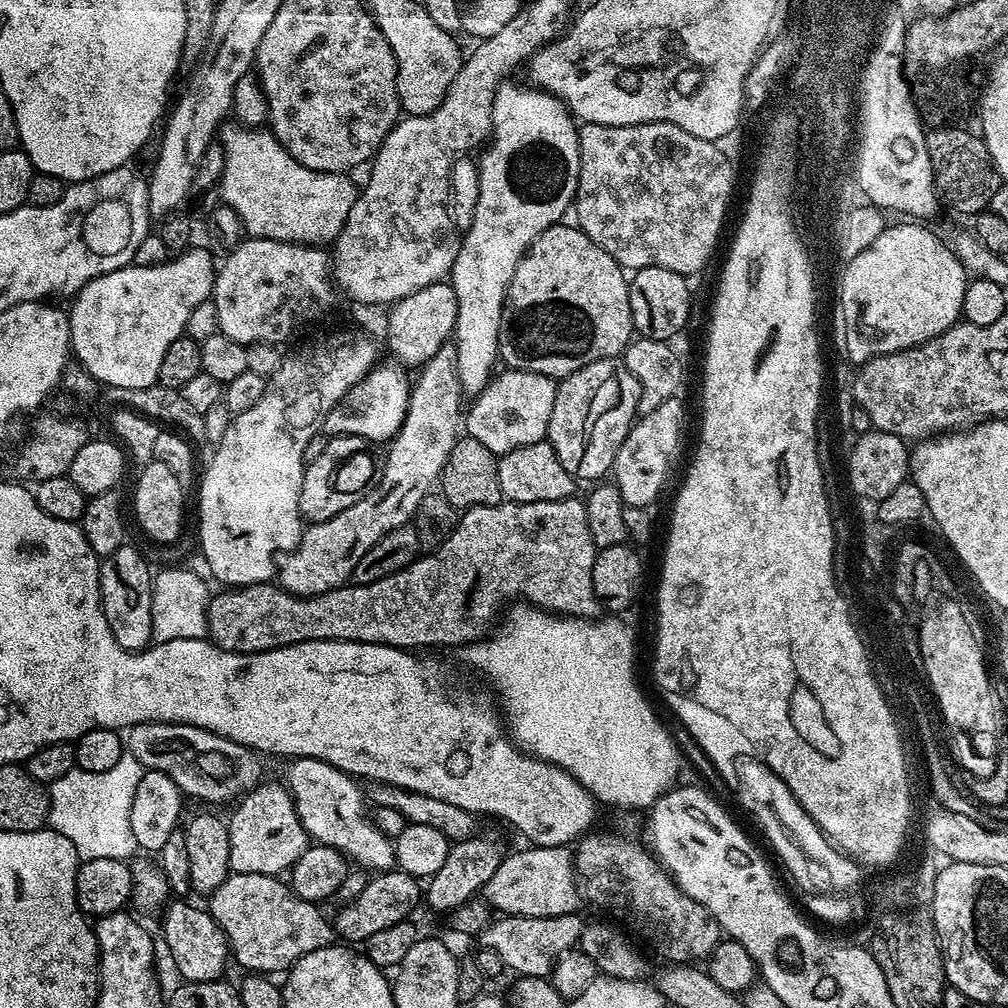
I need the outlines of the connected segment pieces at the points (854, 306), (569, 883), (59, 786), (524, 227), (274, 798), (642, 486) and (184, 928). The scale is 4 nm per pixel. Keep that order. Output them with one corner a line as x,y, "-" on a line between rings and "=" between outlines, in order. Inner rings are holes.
918,222
900,223
904,224
896,224
893,228
892,225
885,227
884,232
878,234
878,238
874,238
874,242
870,242
870,246
866,246
866,250
862,250
862,254
858,254
853,260
849,260
843,265
844,273
840,276
840,312
844,315
844,352
856,366
865,364
868,360
878,358
882,354
894,354
907,348
918,348
927,340
933,340
936,336
943,334
962,316
962,294
966,294
966,286
970,279
962,266
962,262
958,262
958,258
948,249
943,239
937,233
935,236
934,233
926,229
928,227
=
528,846
525,852
512,852
501,859
498,870
494,870
494,878
486,882
482,893
488,907
505,916
525,916
526,918
554,918
570,916
577,911
580,900
582,904
582,888
578,883
574,856
567,847
542,848
=
126,754
118,758
118,766
102,774
73,770
70,774
58,778
58,782
50,786
48,801
48,824
52,831
74,842
74,850
81,861
94,858
114,858
127,861
128,855
137,851
134,830
130,830
130,806
134,802
134,790
138,790
138,782
142,782
145,771
146,769
132,755
=
510,82
501,83
494,94
492,134
487,141
486,147
483,149
483,152
485,151
484,157
480,160
480,193
476,196
476,209
472,212
472,225
469,226
468,232
466,228
466,231
463,233
460,249
458,250
458,258
454,262
450,273
450,283
456,295
456,305
458,306
456,327
454,329
454,343
456,345
456,357
458,358
458,378
460,379
460,389
466,394
481,392
494,375
494,369
492,369
492,367
498,364
500,354
500,323
502,322
502,314
504,313
504,300
508,297
508,287
514,278
514,270
518,266
518,262
523,258
524,253
532,247
532,243
536,241
551,224
561,223
561,221
567,217
564,216
567,212
569,215
570,209
573,207
576,199
576,191
578,190
578,174
580,173
580,130
572,113
568,111
568,107
564,105
557,96
551,96
549,92
542,92
538,88
525,86
523,83
521,83
522,85
508,83
=
261,783
259,789
248,793
235,805
232,817
227,817
228,833
230,834
230,866
232,872
241,872
242,874
264,874
279,877
291,869
298,858
310,846
310,837
308,831
302,826
302,822
296,813
296,807
292,801
292,795
289,794
287,787
283,783
268,784
=
680,398
662,402
650,414
639,417
629,428
622,446
612,463
611,475
616,489
629,508
648,508
660,496
668,471
672,468
672,455
680,444
680,431
684,428
684,404
=
176,898
163,909
164,944
172,955
172,964
180,971
180,980
194,982
210,982
219,980
225,974
224,967
230,964
229,942
226,934
219,928
207,907
187,904
184,898

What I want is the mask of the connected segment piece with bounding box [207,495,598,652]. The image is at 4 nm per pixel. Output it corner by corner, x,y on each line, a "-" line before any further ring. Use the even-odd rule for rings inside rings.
570,495
564,500
555,500
554,502
526,502
525,504
501,502
494,506
469,508
457,519
455,530
450,534
450,538
446,538
446,542
442,542
440,548
436,549
435,552
421,555
410,567
403,568
398,574
390,574
386,578
378,578
378,582
370,582
369,584
349,583
347,586
332,588
328,592
323,592
317,596
293,596
292,593
286,591
285,588
281,588
279,583
276,582
246,584
232,586
227,590
220,590
224,592
218,593
217,596
215,593
208,602
207,639
227,652
269,652
275,648
285,648
298,642
314,642
315,640
349,640
359,644
385,644
391,648
421,650
420,648
428,648
431,644
464,644
463,646
471,646
476,641
485,639
493,631
494,625
505,607
504,600
512,600
508,602
521,600
543,611
561,616
595,617
597,615
598,601
594,594
594,558
598,549
594,538
590,538
590,526
586,526
584,500
576,499
575,495

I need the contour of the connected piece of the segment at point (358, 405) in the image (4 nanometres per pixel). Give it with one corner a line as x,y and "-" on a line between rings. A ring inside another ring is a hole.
381,363
367,372
354,387
330,410
324,419
323,431
329,437
361,436
373,442
388,442
398,434
408,409
410,380
404,377
400,368
392,364

